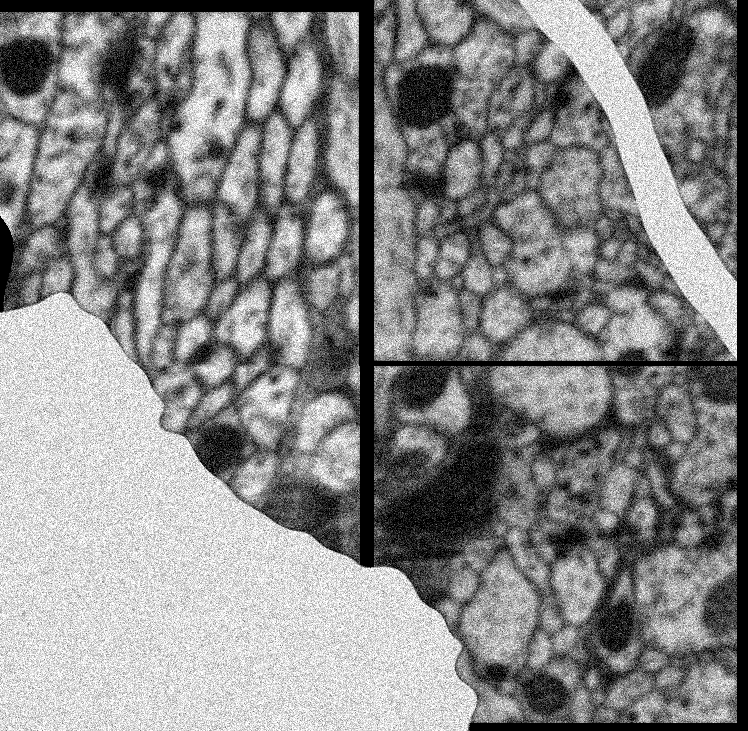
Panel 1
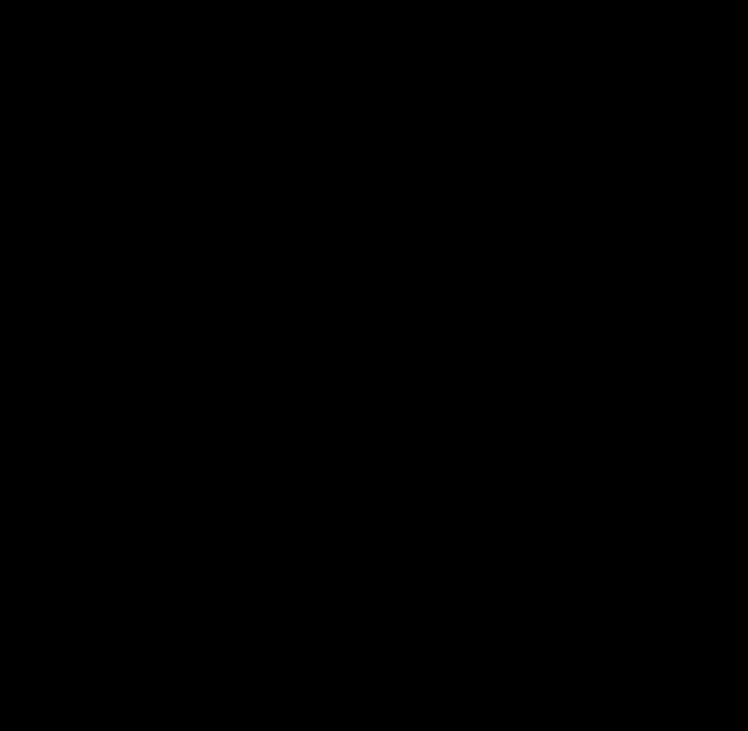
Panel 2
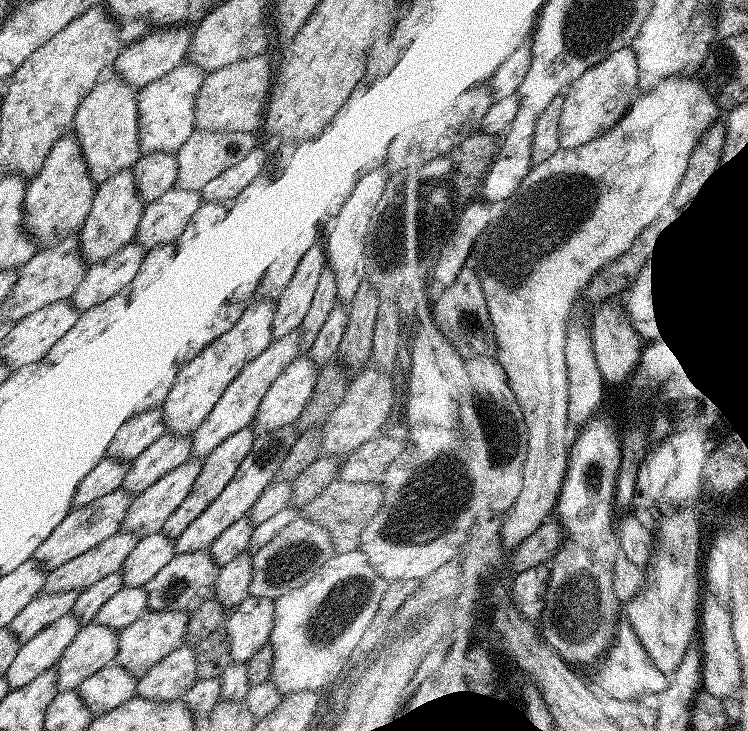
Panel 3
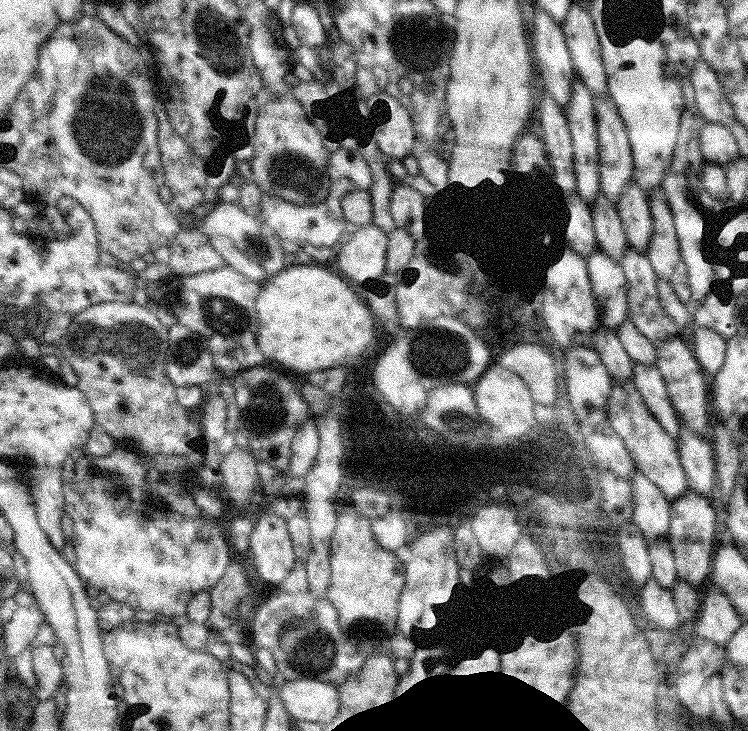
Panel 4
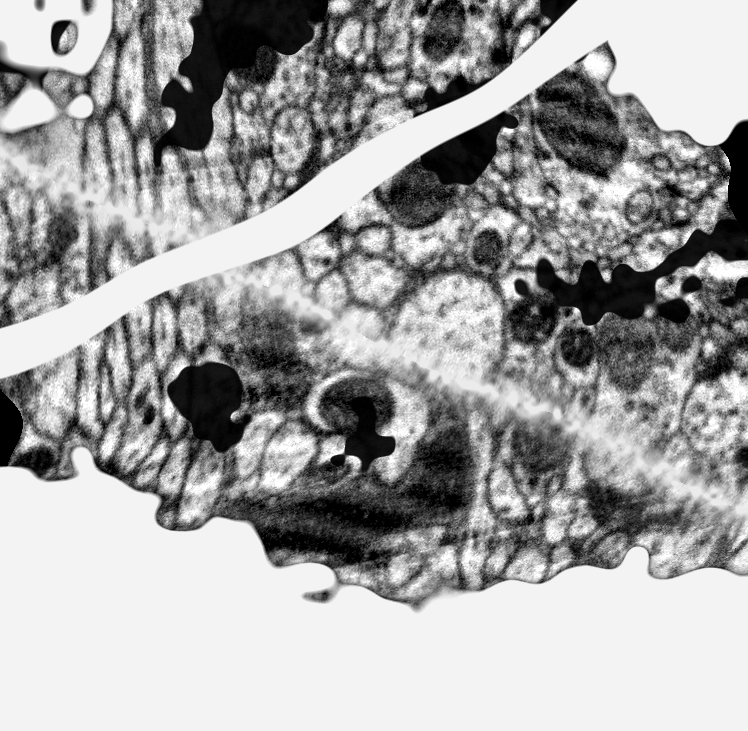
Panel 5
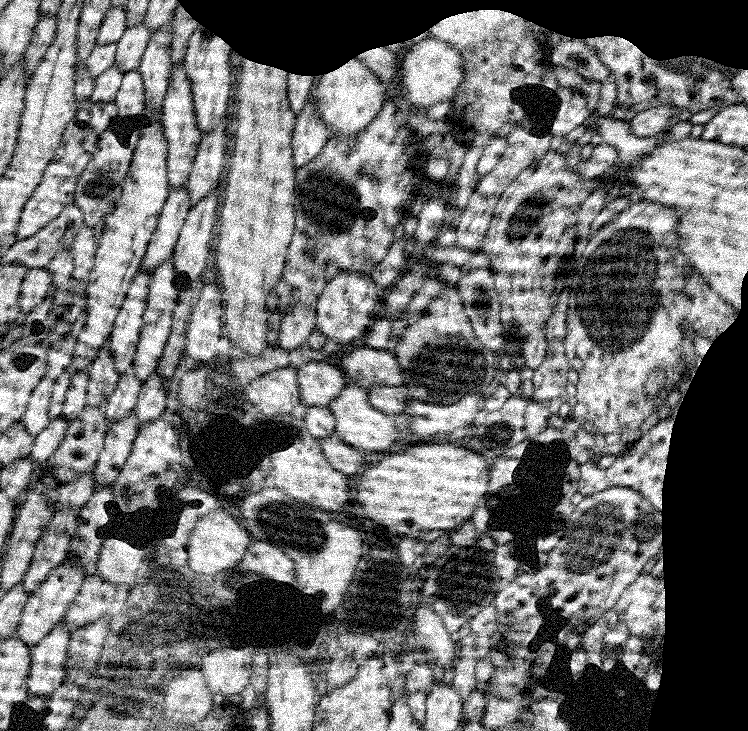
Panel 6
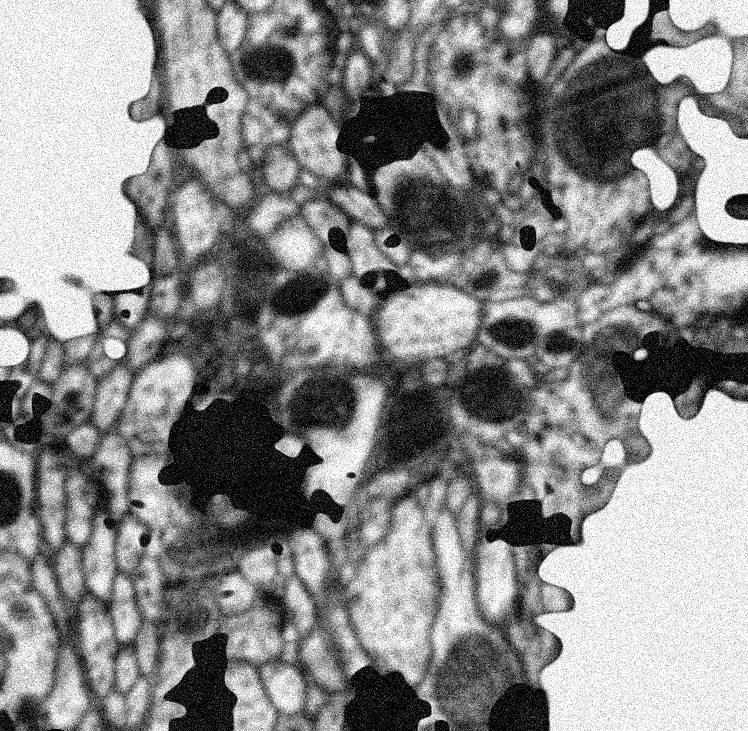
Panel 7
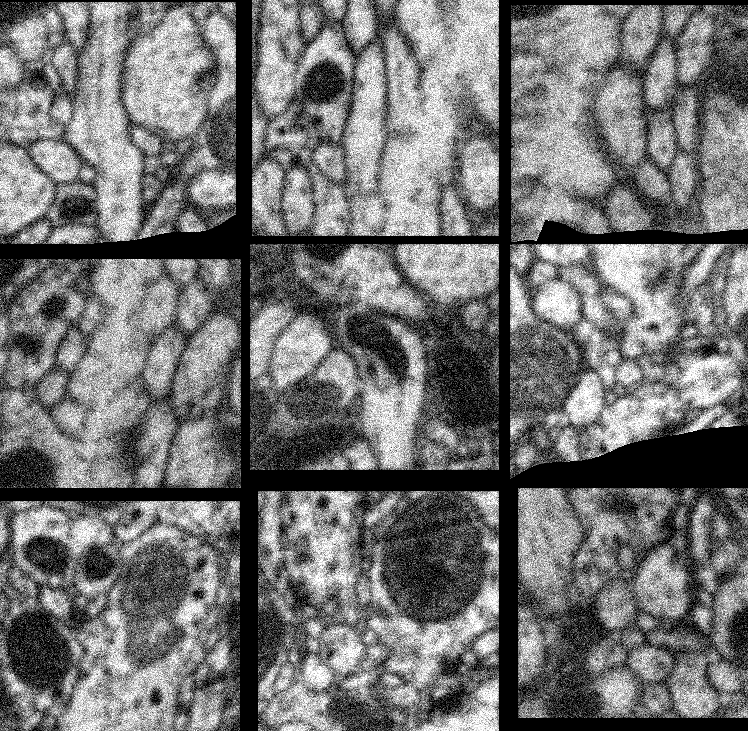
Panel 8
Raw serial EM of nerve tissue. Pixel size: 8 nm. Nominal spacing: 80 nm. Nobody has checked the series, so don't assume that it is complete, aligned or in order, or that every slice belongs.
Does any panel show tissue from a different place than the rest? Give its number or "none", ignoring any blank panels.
3

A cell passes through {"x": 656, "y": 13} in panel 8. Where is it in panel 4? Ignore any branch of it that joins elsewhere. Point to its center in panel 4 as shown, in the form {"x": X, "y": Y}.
{"x": 654, "y": 454}

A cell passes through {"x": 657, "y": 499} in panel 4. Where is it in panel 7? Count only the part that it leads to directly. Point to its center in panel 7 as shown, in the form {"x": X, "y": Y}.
{"x": 126, "y": 609}

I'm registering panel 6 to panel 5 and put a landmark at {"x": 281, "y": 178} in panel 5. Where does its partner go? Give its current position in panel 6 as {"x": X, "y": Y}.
{"x": 320, "y": 342}

